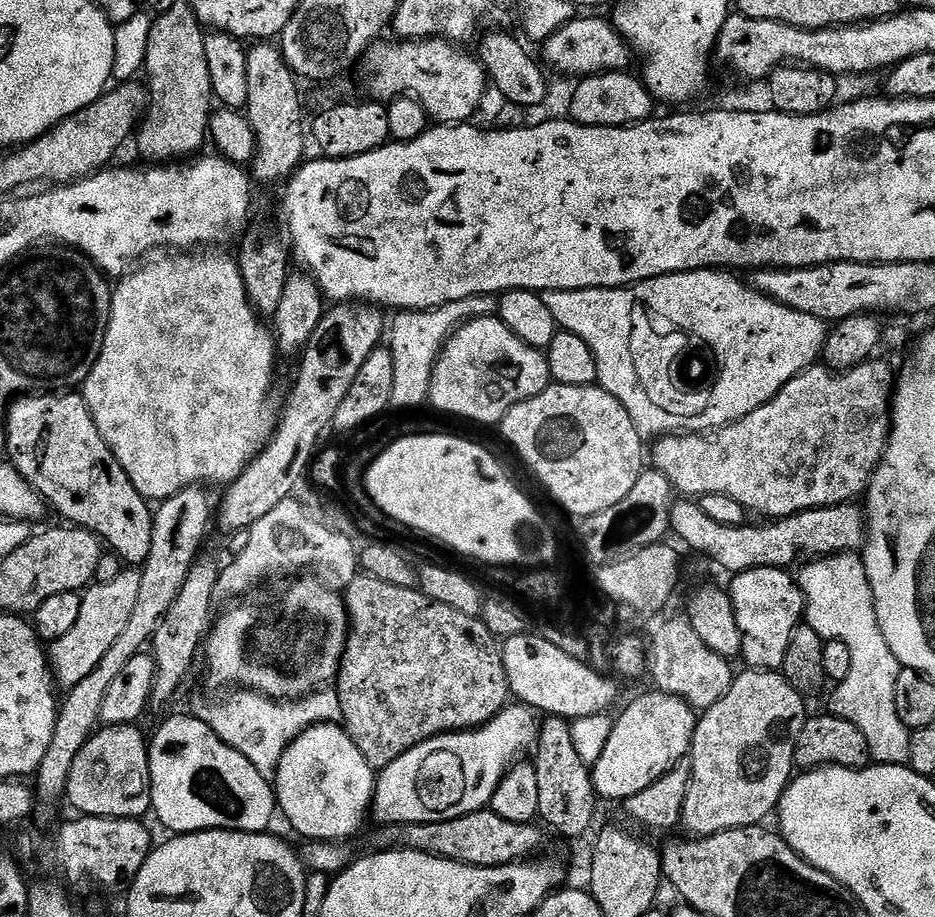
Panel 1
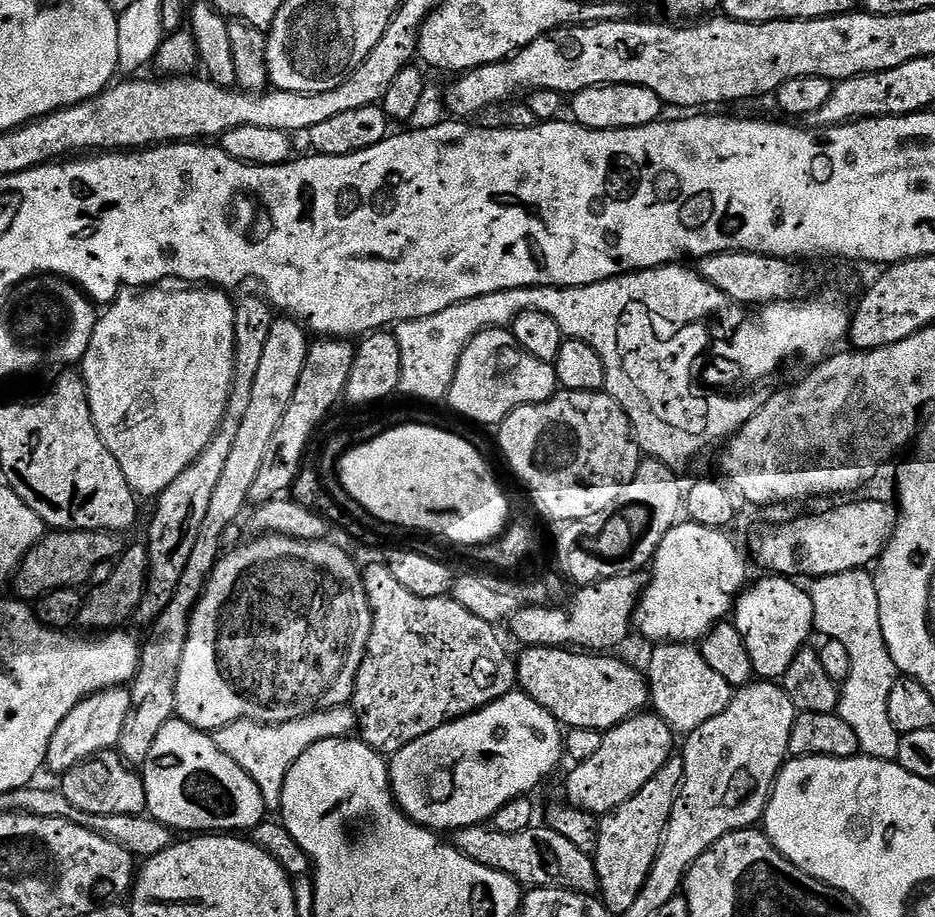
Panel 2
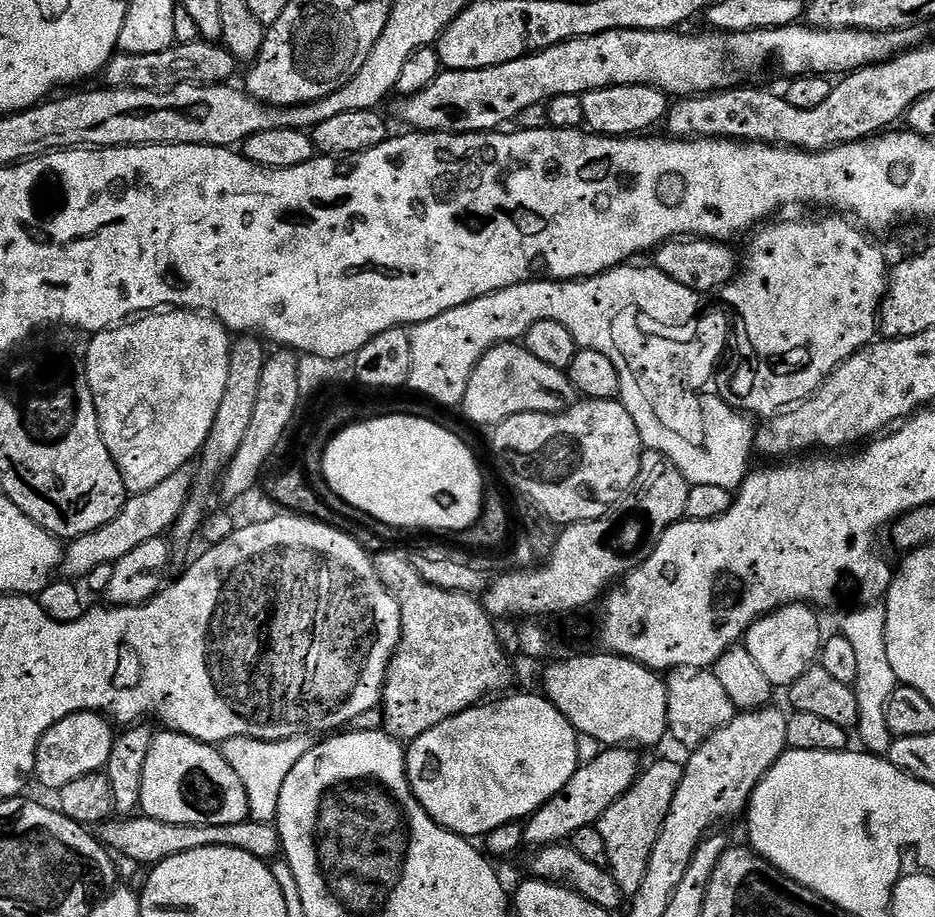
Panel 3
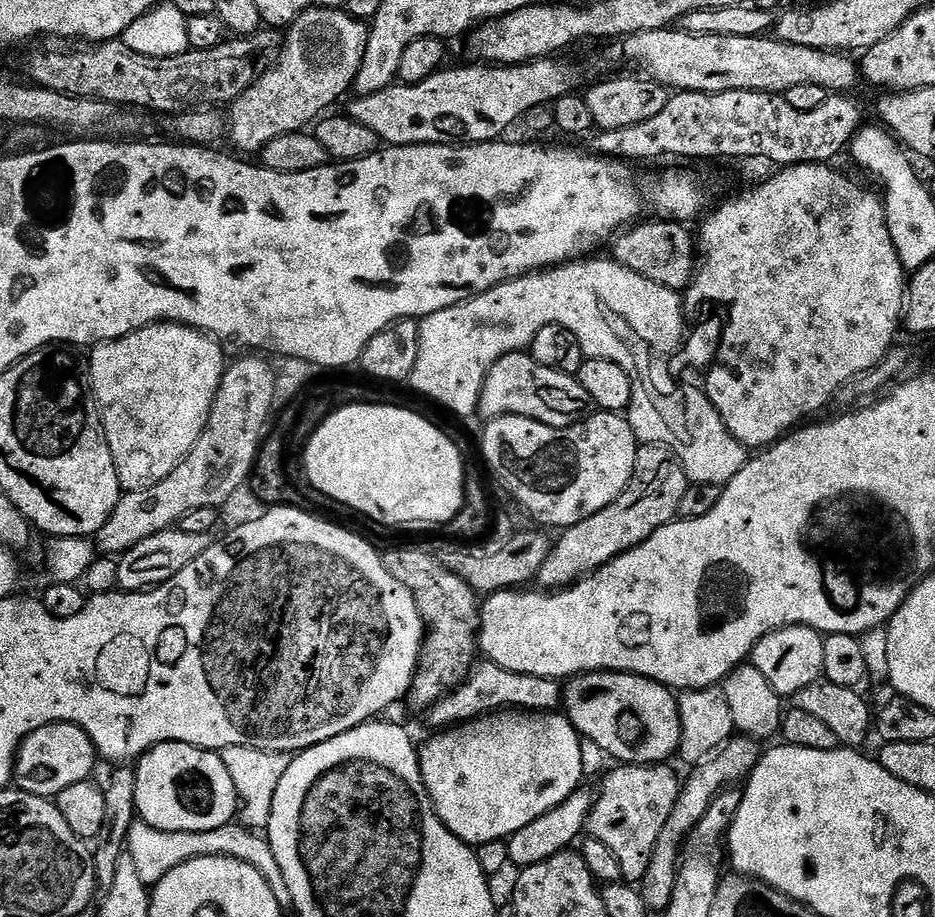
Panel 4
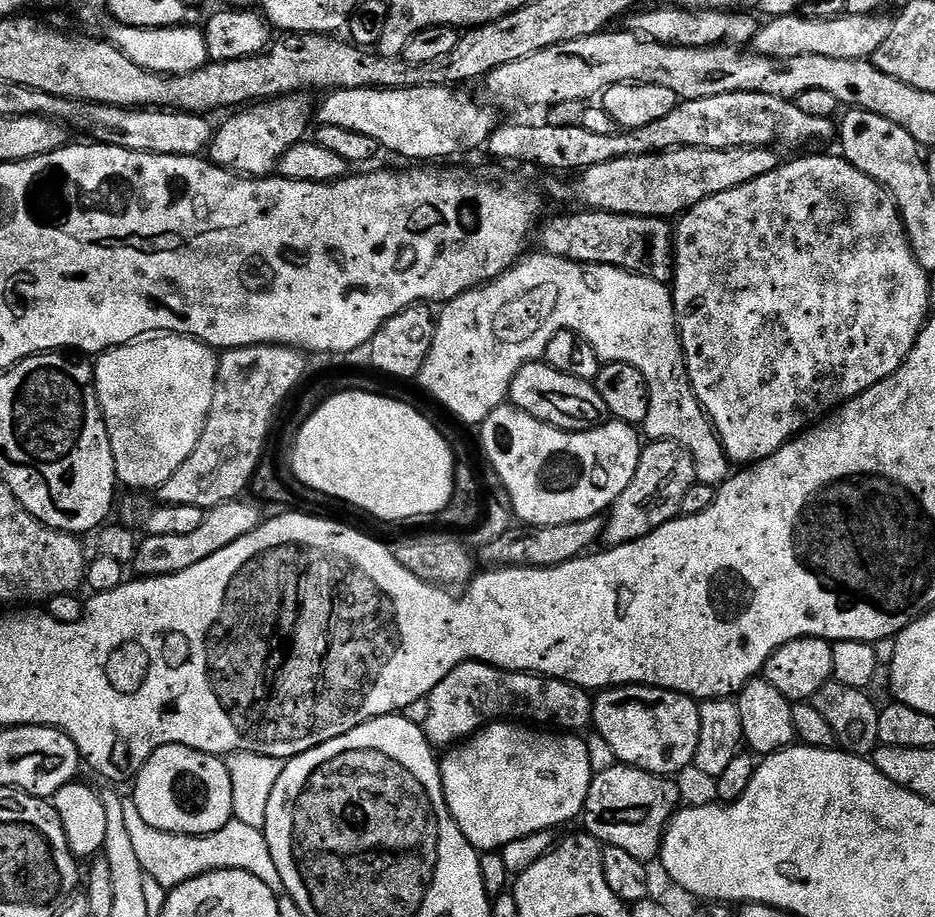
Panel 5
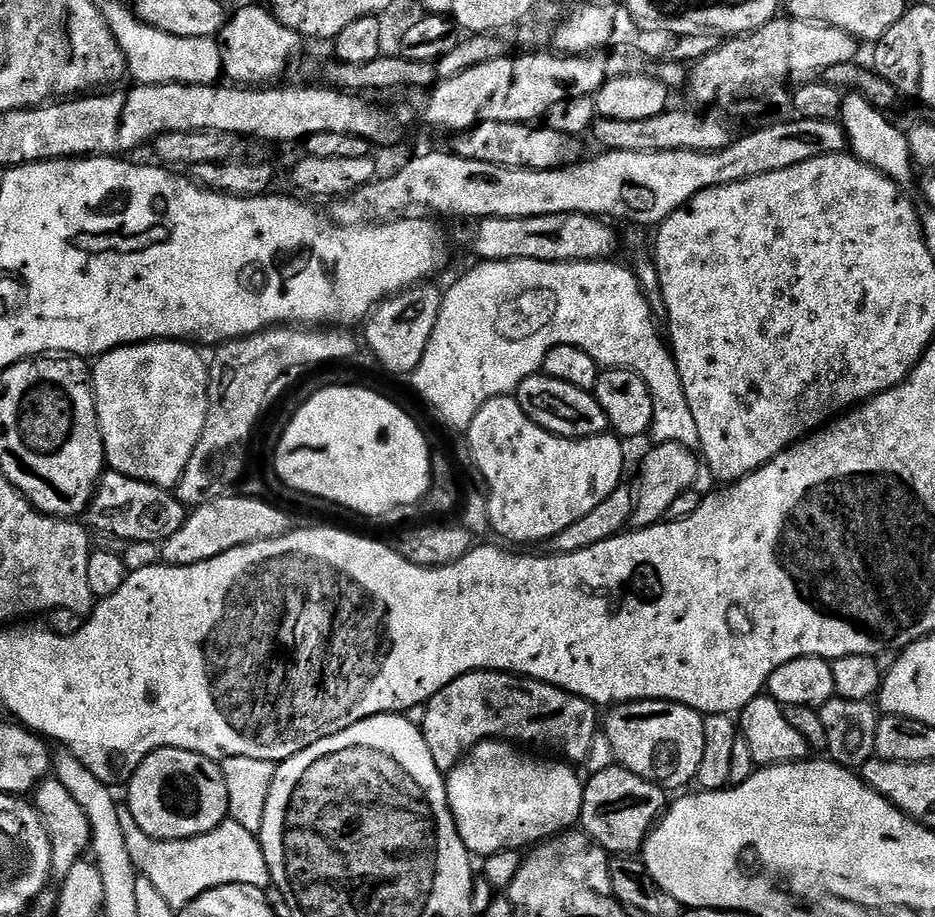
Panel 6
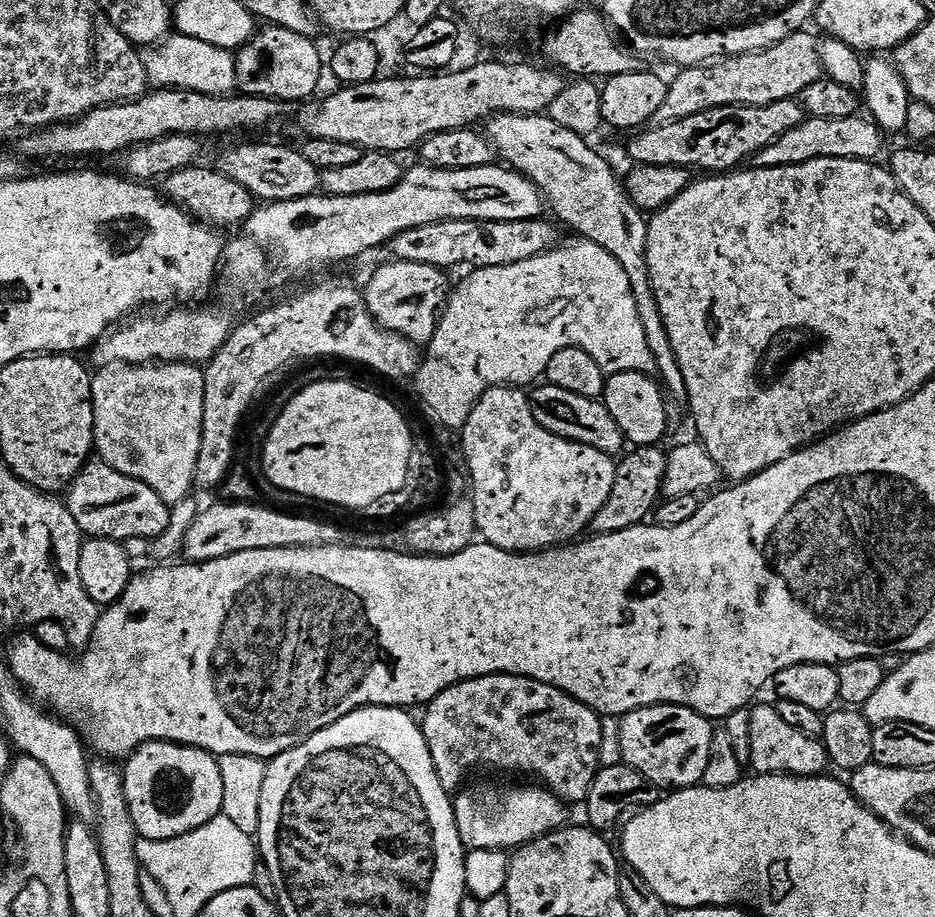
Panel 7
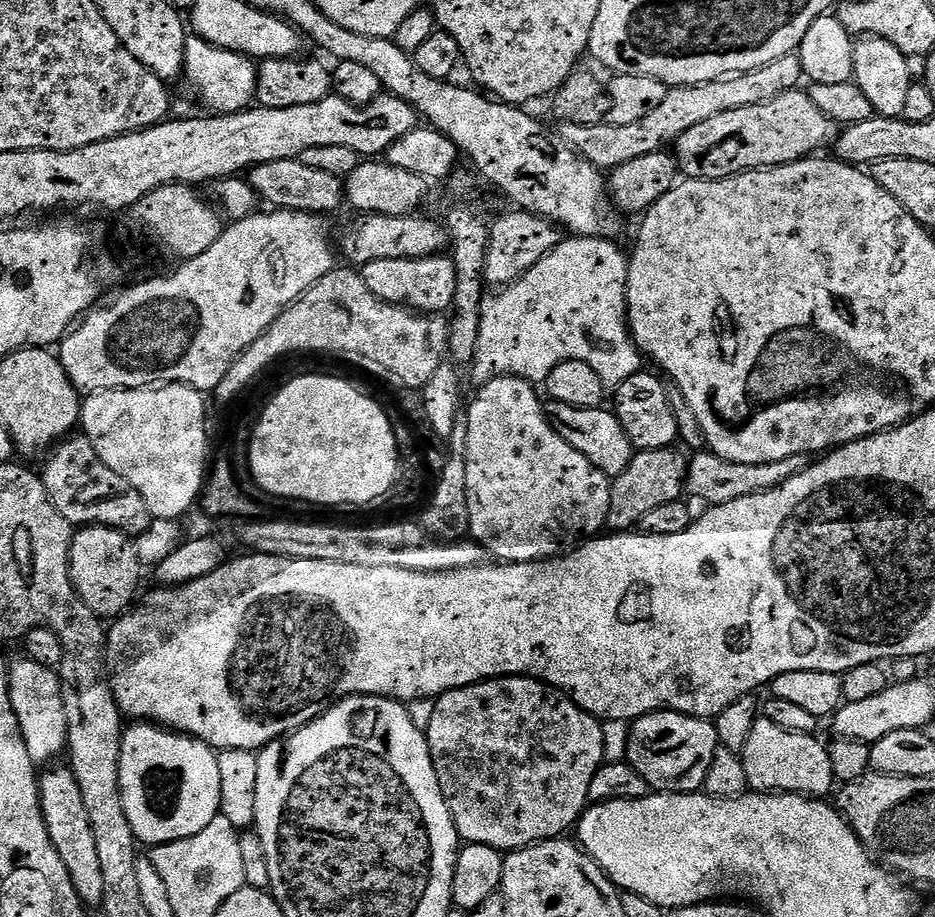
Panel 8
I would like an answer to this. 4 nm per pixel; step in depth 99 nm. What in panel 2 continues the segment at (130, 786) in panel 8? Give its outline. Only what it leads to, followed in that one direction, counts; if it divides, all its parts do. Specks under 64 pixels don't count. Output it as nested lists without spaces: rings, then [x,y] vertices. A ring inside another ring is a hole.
[[[173,718],[162,726],[154,747],[150,750],[150,758],[142,765],[144,789],[148,799],[147,815],[153,816],[167,828],[180,834],[248,834],[266,819],[266,809],[262,790],[258,790],[258,782],[234,762],[222,750],[218,750],[215,739],[209,733],[190,726],[179,718]]]

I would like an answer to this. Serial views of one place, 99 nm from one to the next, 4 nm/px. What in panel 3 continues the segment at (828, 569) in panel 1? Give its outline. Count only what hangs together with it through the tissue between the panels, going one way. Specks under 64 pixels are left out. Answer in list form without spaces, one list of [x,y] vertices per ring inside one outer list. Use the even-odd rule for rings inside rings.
[[[879,603],[859,606],[844,620],[842,634],[850,642],[858,658],[858,678],[854,685],[858,706],[858,718],[854,727],[863,742],[861,744],[873,755],[884,756],[894,739],[890,726],[886,726],[886,702],[898,687],[894,666],[886,658],[886,618]]]

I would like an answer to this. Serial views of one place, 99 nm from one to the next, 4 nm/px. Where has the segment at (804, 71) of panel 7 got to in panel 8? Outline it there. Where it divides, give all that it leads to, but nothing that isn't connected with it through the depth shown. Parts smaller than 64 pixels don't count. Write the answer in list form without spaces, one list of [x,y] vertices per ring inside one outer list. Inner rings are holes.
[[[793,54],[791,56],[783,56],[782,58],[774,58],[774,62],[766,62],[766,66],[758,66],[758,70],[738,72],[735,76],[725,76],[718,80],[702,82],[701,84],[694,84],[692,86],[678,86],[677,88],[669,88],[665,100],[660,105],[658,105],[653,112],[646,114],[646,118],[642,118],[642,122],[633,122],[630,126],[614,126],[613,124],[609,124],[607,122],[603,124],[591,124],[590,126],[564,124],[562,128],[562,135],[564,139],[567,140],[568,143],[571,144],[572,147],[580,153],[580,155],[585,156],[586,159],[591,161],[591,163],[595,165],[596,168],[601,170],[611,170],[613,168],[617,168],[618,166],[622,166],[622,162],[630,162],[634,158],[642,158],[642,154],[654,154],[655,152],[661,151],[661,149],[663,149],[665,146],[675,145],[676,140],[680,138],[682,134],[686,132],[686,130],[690,130],[693,126],[698,126],[698,122],[706,122],[706,118],[714,118],[714,114],[723,114],[725,110],[738,110],[742,106],[758,106],[758,102],[773,100],[774,98],[778,98],[778,94],[793,91],[793,89],[799,85],[796,84],[799,82],[799,80],[802,80],[799,55]]]

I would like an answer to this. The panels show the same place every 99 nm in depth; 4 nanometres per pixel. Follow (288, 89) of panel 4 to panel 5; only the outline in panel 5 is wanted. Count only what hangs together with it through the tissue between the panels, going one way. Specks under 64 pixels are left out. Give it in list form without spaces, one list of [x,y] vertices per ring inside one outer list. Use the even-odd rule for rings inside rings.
[[[285,94],[274,100],[253,103],[239,109],[224,125],[217,127],[210,145],[210,159],[220,168],[248,178],[273,175],[279,169],[282,154],[301,143],[308,132],[308,116],[313,115],[314,104],[304,94]]]

